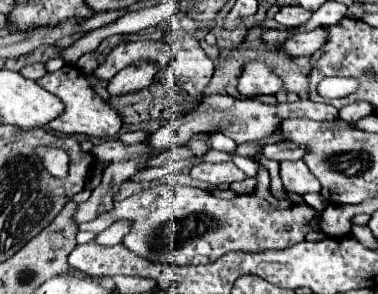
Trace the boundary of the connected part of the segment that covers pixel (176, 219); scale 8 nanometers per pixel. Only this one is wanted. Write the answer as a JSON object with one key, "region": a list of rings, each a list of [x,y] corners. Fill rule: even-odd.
{"region":[[[155,184],[131,198],[115,202],[109,212],[103,212],[91,222],[83,222],[81,230],[99,234],[119,220],[131,220],[133,226],[123,236],[123,246],[149,262],[167,262],[171,266],[209,264],[227,252],[283,250],[303,242],[309,230],[319,230],[321,212],[315,212],[311,206],[299,206],[287,199],[277,201],[274,196],[269,200],[245,196],[251,194],[236,200],[221,200],[199,188]]]}

